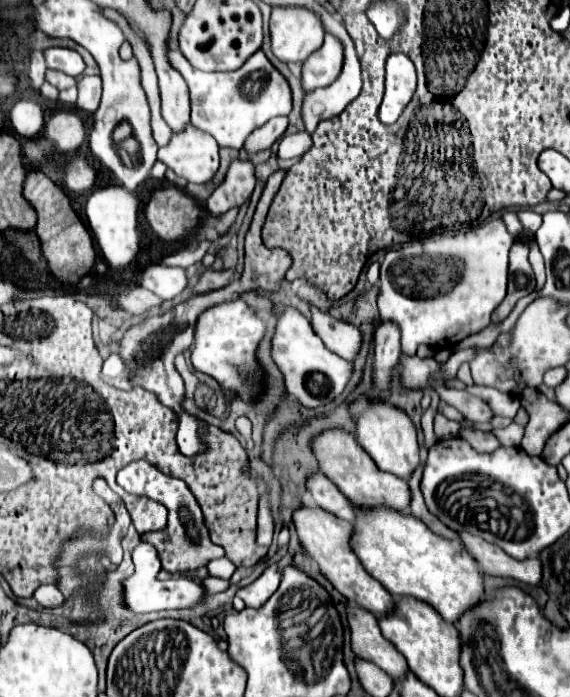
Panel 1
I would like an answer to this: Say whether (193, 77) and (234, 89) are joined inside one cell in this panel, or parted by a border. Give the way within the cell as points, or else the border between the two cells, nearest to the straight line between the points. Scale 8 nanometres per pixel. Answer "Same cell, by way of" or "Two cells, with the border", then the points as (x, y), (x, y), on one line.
Same cell, by way of (213, 86)

